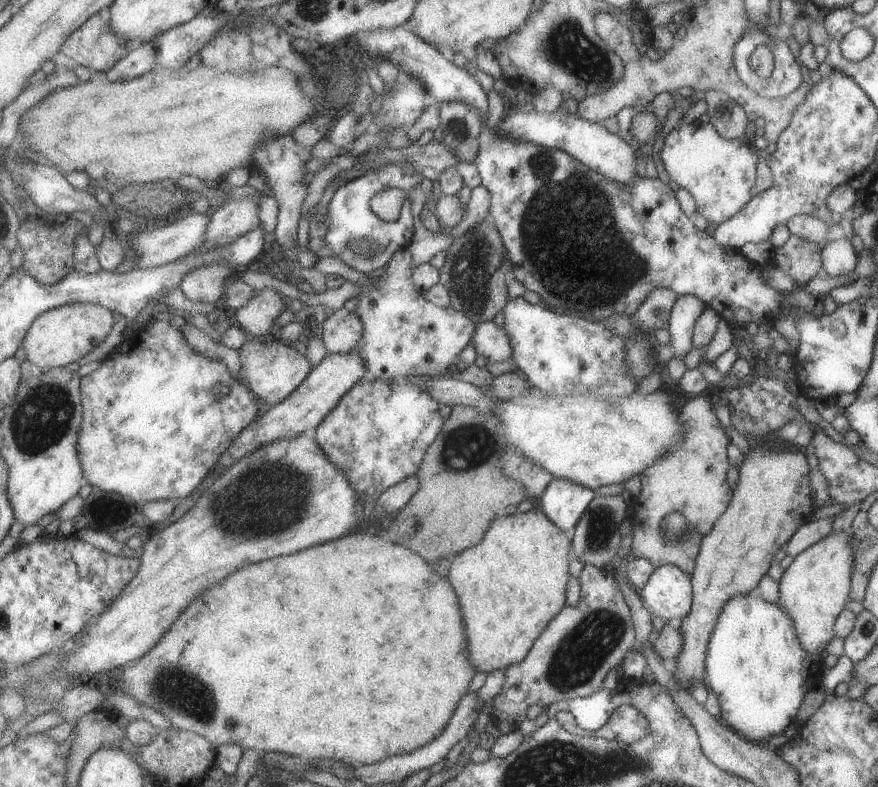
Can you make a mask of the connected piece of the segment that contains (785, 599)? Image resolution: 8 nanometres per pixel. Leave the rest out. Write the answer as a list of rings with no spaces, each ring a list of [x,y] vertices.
[[[851,528],[849,531],[832,531],[828,538],[803,550],[794,557],[779,582],[780,600],[776,604],[792,618],[802,648],[814,658],[822,655],[826,644],[836,636],[836,619],[849,602],[854,570],[854,538],[850,531]]]

